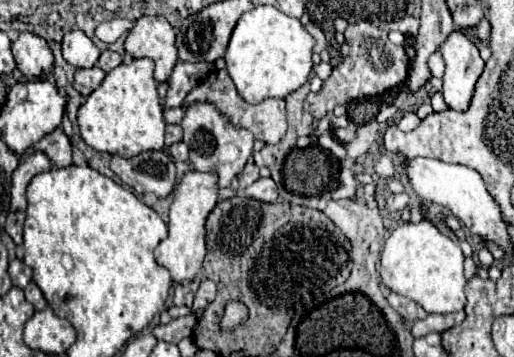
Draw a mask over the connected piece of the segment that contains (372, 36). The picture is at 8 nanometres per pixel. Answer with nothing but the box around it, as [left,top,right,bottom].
[322,21,410,103]

